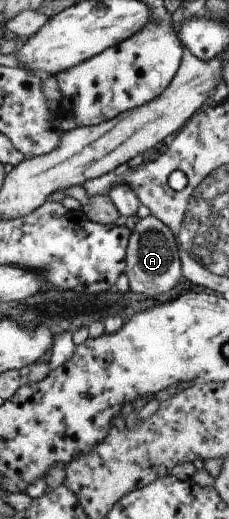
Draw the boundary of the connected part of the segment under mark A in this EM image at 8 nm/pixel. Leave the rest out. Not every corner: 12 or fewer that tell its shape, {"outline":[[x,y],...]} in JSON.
{"outline":[[158,217],[131,221],[130,291],[184,287],[177,235]]}

